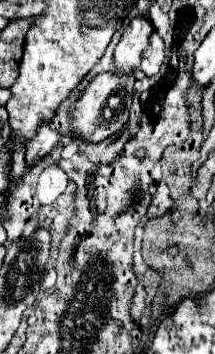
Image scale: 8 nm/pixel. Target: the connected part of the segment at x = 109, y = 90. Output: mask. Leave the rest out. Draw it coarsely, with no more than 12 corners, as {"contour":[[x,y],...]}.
{"contour":[[136,70],[98,74],[72,110],[72,132],[102,142],[128,122]]}

